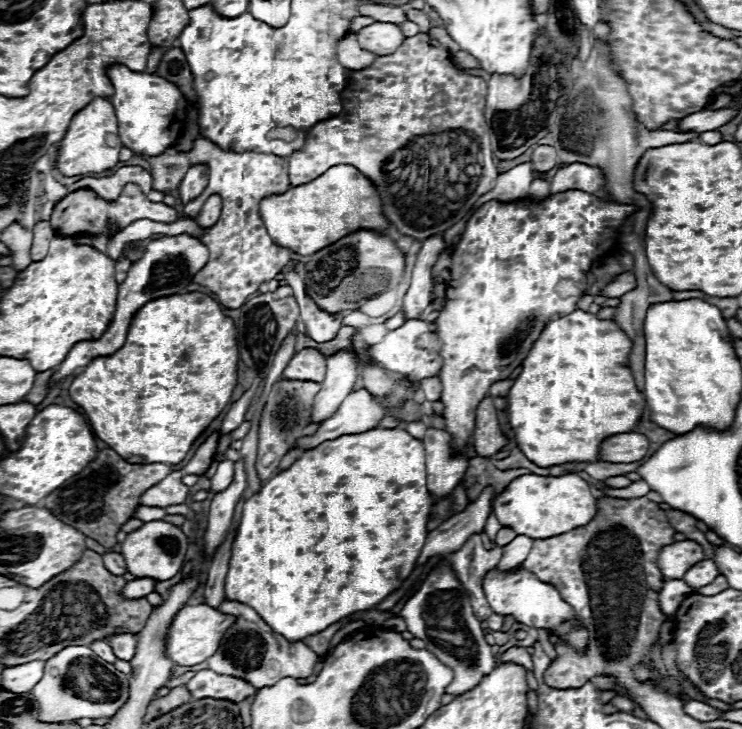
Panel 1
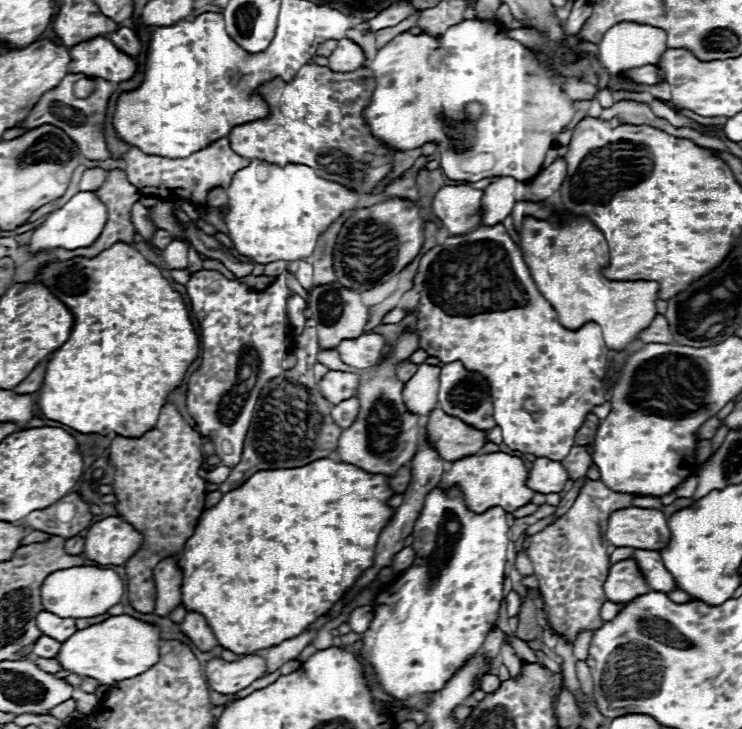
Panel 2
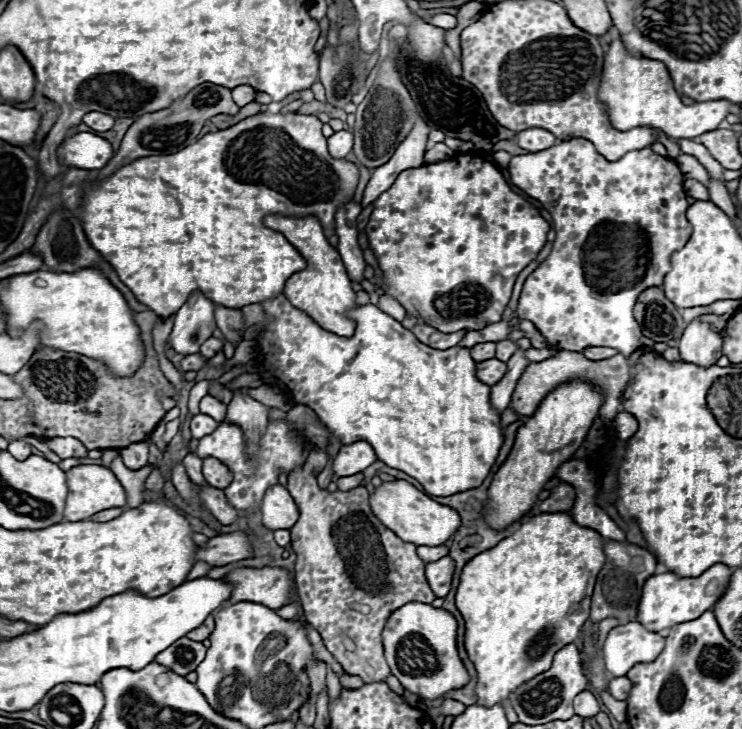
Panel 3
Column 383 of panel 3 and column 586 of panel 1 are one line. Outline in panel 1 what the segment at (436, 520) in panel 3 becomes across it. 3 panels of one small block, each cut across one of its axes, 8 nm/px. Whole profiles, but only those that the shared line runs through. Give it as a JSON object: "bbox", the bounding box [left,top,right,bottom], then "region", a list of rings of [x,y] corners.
{"bbox":[492,474,596,540],"region":[[[524,474],[514,478],[496,496],[496,500],[492,502],[492,512],[502,526],[512,528],[516,534],[524,534],[532,540],[544,540],[588,524],[596,514],[596,498],[590,494],[588,482],[576,474],[564,476]]]}

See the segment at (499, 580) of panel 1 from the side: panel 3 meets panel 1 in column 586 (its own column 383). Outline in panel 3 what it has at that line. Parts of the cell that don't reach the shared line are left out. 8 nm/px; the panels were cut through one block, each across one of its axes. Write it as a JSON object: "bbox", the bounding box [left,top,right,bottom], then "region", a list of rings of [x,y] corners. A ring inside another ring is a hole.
{"bbox":[382,602,470,700],"region":[[[410,602],[398,608],[386,622],[386,628],[382,632],[382,642],[384,642],[384,652],[388,666],[392,674],[400,680],[402,688],[406,692],[418,694],[422,700],[436,700],[444,696],[450,690],[458,690],[470,682],[470,674],[464,668],[458,648],[456,648],[456,632],[458,632],[458,622],[456,618],[442,608],[434,608],[430,604],[420,604],[420,602]],[[416,636],[420,636],[434,652],[438,666],[430,672],[422,674],[410,674],[408,664],[412,660],[412,654],[416,654]],[[410,644],[410,646],[408,646]]]}

